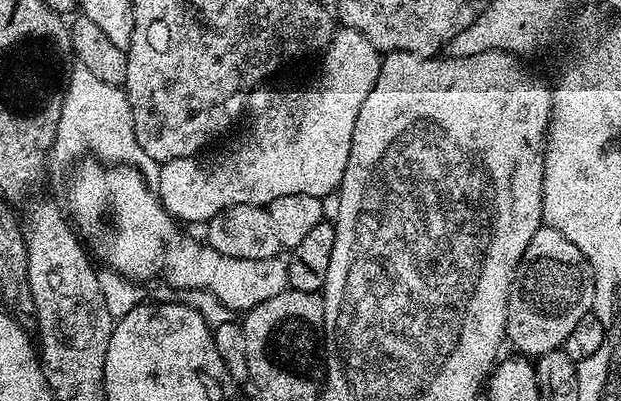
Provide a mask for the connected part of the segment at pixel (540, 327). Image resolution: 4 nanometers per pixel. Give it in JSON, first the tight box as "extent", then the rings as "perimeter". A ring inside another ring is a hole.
{"extent":[506,225,594,356],"perimeter":[[[542,225],[532,236],[508,296],[506,338],[522,356],[537,356],[559,349],[580,316],[594,309],[594,273],[588,260],[560,232]]]}

